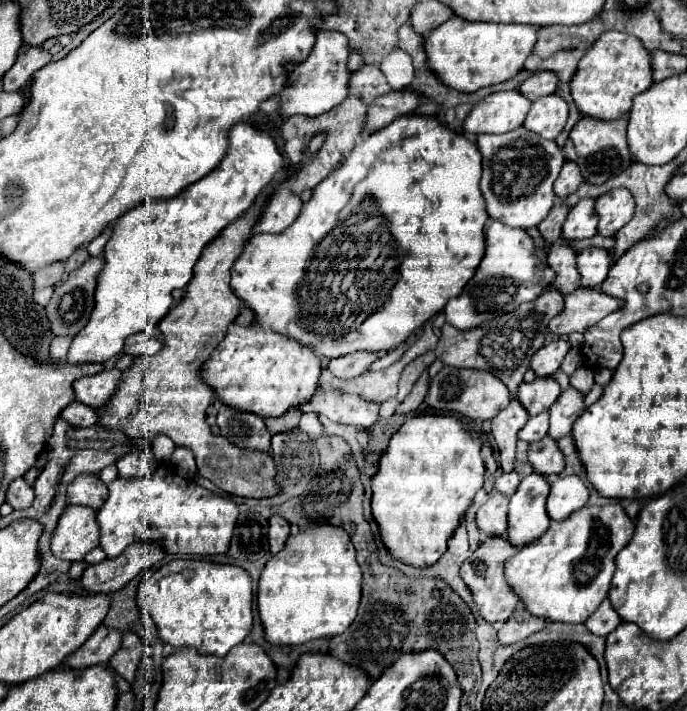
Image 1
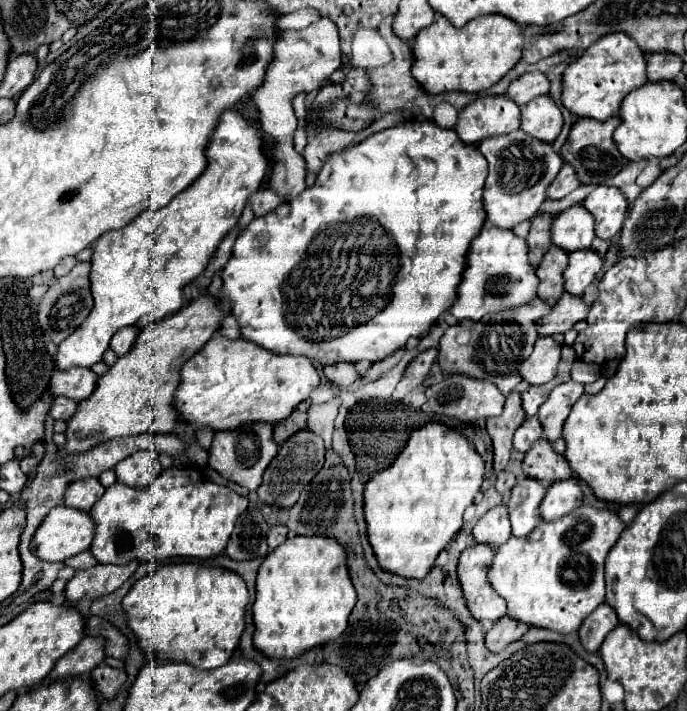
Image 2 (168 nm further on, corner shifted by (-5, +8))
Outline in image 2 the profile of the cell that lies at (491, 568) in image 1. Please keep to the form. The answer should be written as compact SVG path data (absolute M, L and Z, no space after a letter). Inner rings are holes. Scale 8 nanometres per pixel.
M482 543L466 549L458 563L458 579L464 591L464 599L470 607L470 613L478 621L498 621L502 615L506 615L508 609L504 599L488 581L488 571L492 567L494 555L496 549Z

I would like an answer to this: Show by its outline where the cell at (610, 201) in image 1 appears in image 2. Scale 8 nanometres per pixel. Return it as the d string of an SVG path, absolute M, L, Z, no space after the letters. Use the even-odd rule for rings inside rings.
M600 185L584 199L584 207L596 219L596 237L612 239L622 229L628 213L628 199L620 189Z

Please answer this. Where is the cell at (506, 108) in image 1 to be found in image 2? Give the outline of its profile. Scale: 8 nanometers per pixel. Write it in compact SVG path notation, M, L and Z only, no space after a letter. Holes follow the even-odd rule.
M484 95L466 105L456 123L456 133L464 143L478 145L492 135L510 133L520 127L520 105L506 95Z

